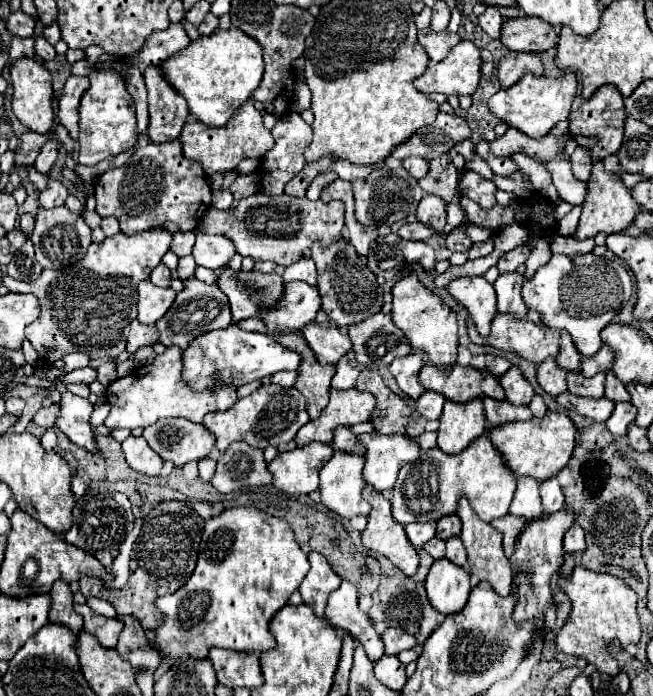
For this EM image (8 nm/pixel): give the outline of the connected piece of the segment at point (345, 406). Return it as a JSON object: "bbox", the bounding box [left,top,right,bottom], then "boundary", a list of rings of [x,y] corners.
{"bbox":[296,388,376,446],"boundary":[[[356,388],[350,390],[330,390],[330,402],[322,410],[320,418],[304,424],[296,434],[296,444],[304,446],[312,440],[332,444],[334,430],[338,426],[352,426],[358,422],[366,422],[372,416],[376,398],[370,392],[360,392]]]}

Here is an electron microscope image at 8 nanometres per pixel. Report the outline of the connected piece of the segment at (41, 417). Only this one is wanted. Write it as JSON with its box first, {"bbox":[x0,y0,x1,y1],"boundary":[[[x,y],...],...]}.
{"bbox":[34,404,60,428],"boundary":[[[52,404],[48,408],[38,410],[38,414],[34,416],[34,422],[38,426],[42,426],[42,428],[52,428],[52,426],[56,426],[58,416],[60,416],[60,406],[58,404]]]}

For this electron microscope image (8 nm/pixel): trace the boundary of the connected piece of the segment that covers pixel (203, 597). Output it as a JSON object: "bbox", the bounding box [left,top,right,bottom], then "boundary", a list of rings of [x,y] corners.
{"bbox":[154,506,310,660],"boundary":[[[254,506],[228,508],[206,522],[198,564],[192,578],[188,578],[188,582],[178,588],[176,594],[168,594],[156,600],[156,606],[160,606],[160,612],[164,614],[164,624],[154,630],[154,646],[170,660],[178,660],[186,654],[192,658],[206,658],[212,646],[238,652],[248,650],[256,654],[270,650],[276,646],[276,642],[268,630],[268,622],[288,602],[290,594],[302,584],[308,570],[310,562],[294,540],[294,532],[288,522],[270,516]]]}

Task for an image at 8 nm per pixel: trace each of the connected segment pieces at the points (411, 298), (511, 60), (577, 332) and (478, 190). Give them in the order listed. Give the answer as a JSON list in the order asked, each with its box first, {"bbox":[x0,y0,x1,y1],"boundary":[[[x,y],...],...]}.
[{"bbox":[392,272,458,366],"boundary":[[[410,272],[408,276],[400,278],[392,286],[392,320],[398,324],[398,328],[408,336],[414,350],[424,350],[428,354],[428,364],[446,366],[456,362],[456,346],[458,346],[458,320],[456,312],[452,312],[440,296],[436,296],[432,290],[428,290],[416,276],[416,272]]]},{"bbox":[498,52,544,88],"boundary":[[[508,52],[506,56],[502,56],[502,60],[498,64],[500,86],[510,88],[528,72],[532,72],[536,76],[544,74],[544,66],[542,66],[540,56],[530,54],[530,52]]]},{"bbox":[522,254,632,372],"boundary":[[[576,254],[576,256],[552,256],[536,274],[528,280],[524,280],[522,286],[522,298],[528,304],[528,308],[536,310],[542,316],[542,324],[548,328],[566,328],[562,330],[560,338],[560,354],[558,354],[558,366],[566,372],[578,372],[580,370],[580,354],[592,356],[602,346],[600,332],[606,324],[610,324],[624,308],[626,300],[632,294],[632,278],[628,270],[620,264],[620,260],[610,260],[610,266],[590,254]]]},{"bbox":[460,170,496,208],"boundary":[[[466,170],[462,180],[460,180],[460,192],[464,196],[470,196],[474,202],[478,202],[482,208],[492,208],[492,204],[496,202],[494,200],[494,192],[496,192],[496,186],[494,182],[482,178],[480,174],[472,172],[472,170]]]}]

